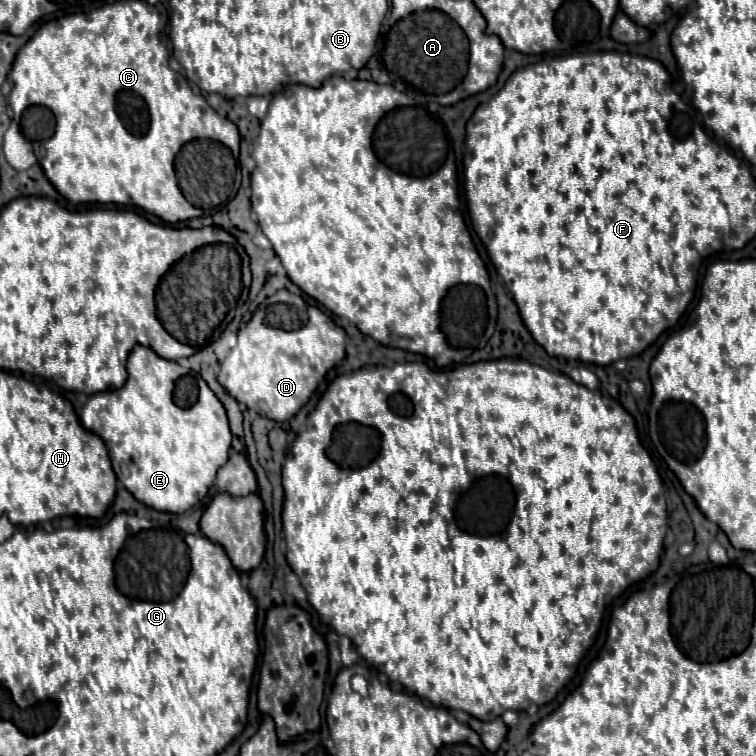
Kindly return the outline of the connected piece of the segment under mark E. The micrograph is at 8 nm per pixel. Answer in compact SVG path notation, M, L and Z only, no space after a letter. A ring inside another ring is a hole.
M137 344L127 358L127 372L125 386L93 394L79 420L105 442L119 482L139 502L159 512L187 512L207 494L217 470L227 462L231 430L225 408L201 376L159 358L151 348ZM175 382L183 384L179 388L185 392L177 392Z

